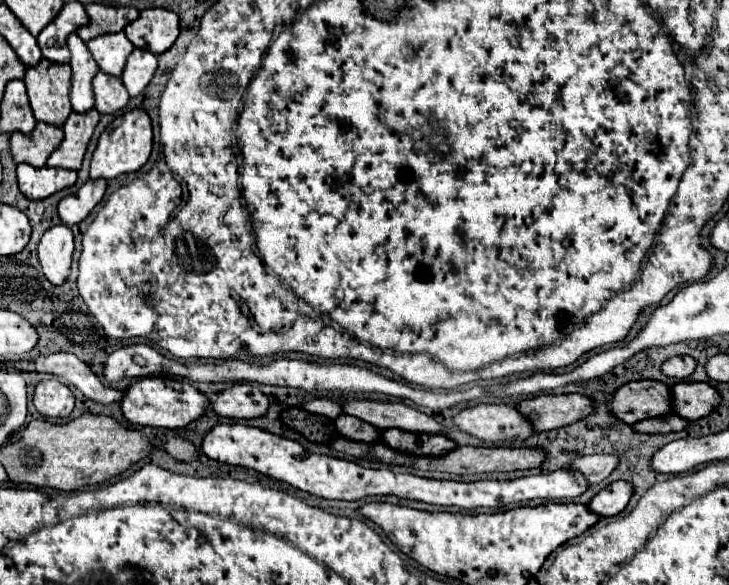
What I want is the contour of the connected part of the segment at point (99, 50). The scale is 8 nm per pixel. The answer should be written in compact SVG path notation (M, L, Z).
M109 33L99 35L87 43L89 51L93 53L97 65L101 71L107 71L107 75L119 77L123 73L125 61L133 51L133 43L125 37L125 33Z

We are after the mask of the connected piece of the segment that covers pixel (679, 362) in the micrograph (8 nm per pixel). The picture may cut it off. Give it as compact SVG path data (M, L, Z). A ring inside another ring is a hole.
M683 355L683 357L671 357L663 363L663 373L667 377L677 377L677 379L685 379L695 371L697 363L693 357Z

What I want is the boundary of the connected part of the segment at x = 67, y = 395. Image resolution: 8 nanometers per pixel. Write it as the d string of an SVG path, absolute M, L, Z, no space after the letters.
M57 379L41 381L35 387L35 399L33 399L37 411L43 417L67 417L75 407L75 397L67 385L63 385Z

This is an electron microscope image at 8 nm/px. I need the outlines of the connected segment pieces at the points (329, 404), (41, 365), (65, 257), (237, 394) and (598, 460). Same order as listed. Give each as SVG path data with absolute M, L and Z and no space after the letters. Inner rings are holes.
M314 398L304 403L302 407L310 413L323 415L332 420L335 420L342 413L341 405L328 398Z
M53 353L49 357L37 357L31 365L35 371L51 373L63 379L65 383L71 383L91 401L107 405L107 403L115 403L123 399L121 391L105 387L101 379L89 369L89 365L79 361L73 353Z
M55 225L49 227L39 243L39 261L45 277L53 285L61 285L69 277L73 255L73 233L69 227Z
M233 385L217 395L213 409L229 419L255 419L267 413L267 397L253 385Z
M601 453L601 455L589 455L589 457L575 459L573 469L581 471L589 479L589 483L593 485L593 483L599 483L599 481L607 479L617 465L619 465L619 457L617 455Z

